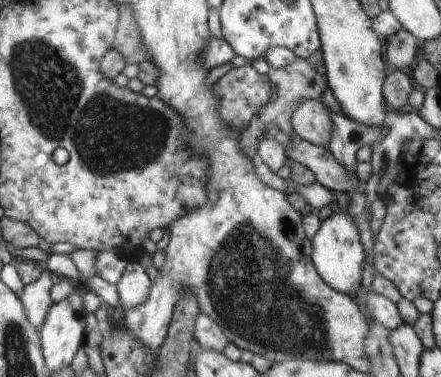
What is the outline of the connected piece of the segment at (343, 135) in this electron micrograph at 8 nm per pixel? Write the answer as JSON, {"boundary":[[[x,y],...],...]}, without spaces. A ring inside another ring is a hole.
{"boundary":[[[330,112],[332,120],[332,138],[327,144],[332,156],[350,172],[356,175],[356,152],[362,146],[376,145],[385,134],[384,127],[374,128],[374,126],[364,126],[346,115],[340,116]]]}

